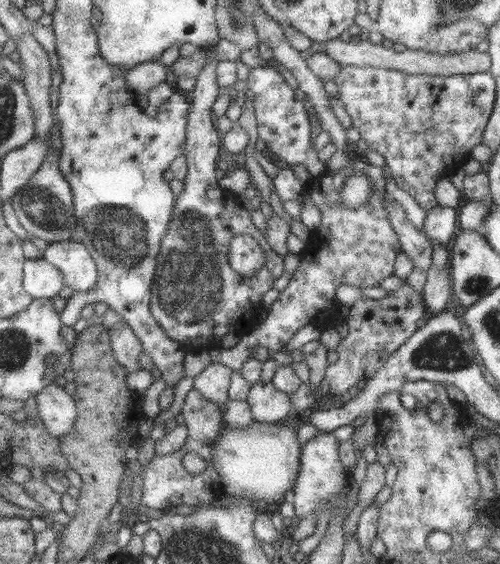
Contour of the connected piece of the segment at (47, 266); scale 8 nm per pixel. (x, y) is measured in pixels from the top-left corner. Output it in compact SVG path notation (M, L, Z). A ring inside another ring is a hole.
M44 257L27 259L23 282L35 299L56 297L67 286L64 273Z

